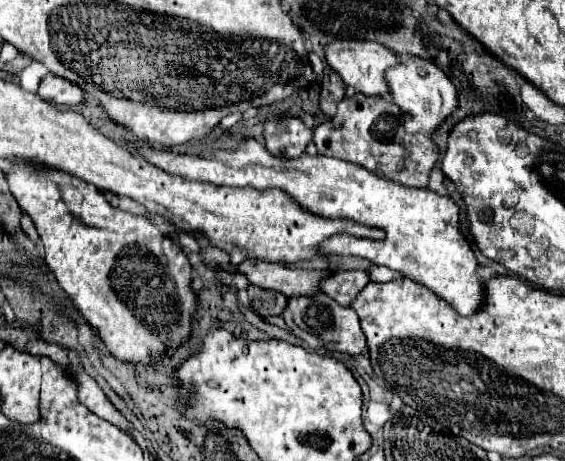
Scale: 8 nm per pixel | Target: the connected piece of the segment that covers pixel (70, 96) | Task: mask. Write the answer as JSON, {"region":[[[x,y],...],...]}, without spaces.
{"region":[[[46,75],[38,95],[42,99],[46,99],[48,103],[56,103],[56,105],[80,105],[84,103],[84,91],[76,85],[70,83],[68,79],[56,77],[56,75]]]}

